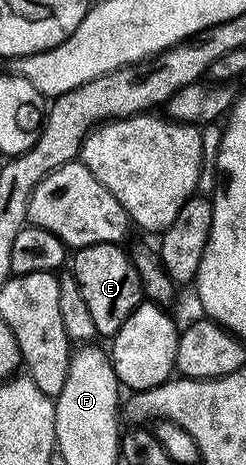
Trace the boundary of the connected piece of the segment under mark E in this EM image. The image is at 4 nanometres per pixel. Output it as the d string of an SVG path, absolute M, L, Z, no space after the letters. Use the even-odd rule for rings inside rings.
M116 242L92 244L77 247L72 254L72 273L76 284L80 284L80 296L84 296L84 304L92 311L96 335L104 336L106 340L113 339L114 334L124 328L124 320L128 320L144 300L140 272L136 272L134 261L122 249Z

